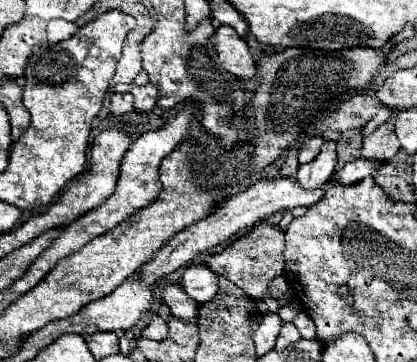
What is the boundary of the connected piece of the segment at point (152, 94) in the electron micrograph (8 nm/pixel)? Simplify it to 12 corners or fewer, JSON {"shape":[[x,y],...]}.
{"shape":[[119,83],[114,93],[131,92],[137,112],[151,112],[157,104],[155,86]]}

